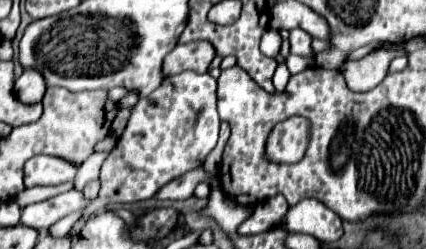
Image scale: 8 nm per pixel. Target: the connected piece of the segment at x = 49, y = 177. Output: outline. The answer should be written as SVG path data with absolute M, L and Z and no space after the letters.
M33 156L29 162L25 162L25 186L53 186L67 180L73 180L77 172L77 166L69 166L61 158L49 158L49 156Z

